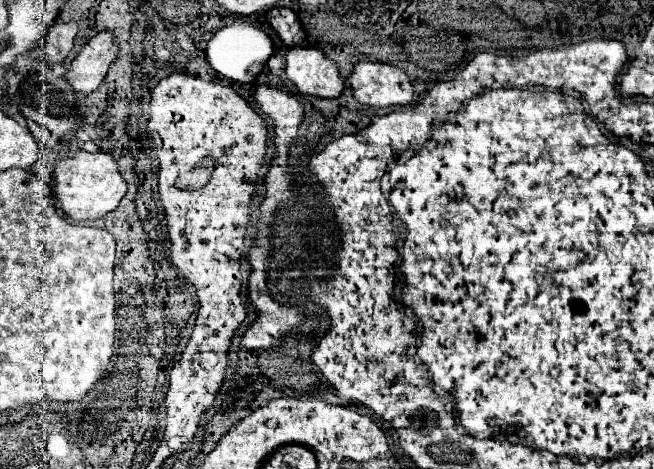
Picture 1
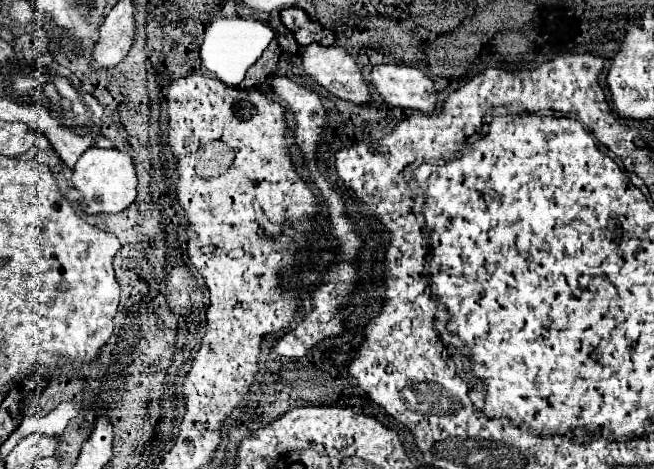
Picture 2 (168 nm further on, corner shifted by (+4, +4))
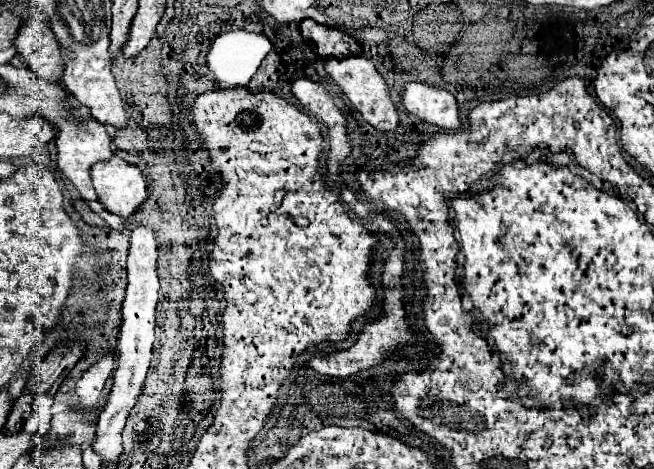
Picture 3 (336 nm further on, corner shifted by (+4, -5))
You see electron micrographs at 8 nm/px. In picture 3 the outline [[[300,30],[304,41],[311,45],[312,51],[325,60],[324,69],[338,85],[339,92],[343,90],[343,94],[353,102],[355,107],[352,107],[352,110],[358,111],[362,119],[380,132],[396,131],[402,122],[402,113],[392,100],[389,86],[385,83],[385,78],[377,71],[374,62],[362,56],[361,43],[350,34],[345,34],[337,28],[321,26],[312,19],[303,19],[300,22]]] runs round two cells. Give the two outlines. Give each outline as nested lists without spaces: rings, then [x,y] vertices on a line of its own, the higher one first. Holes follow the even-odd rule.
[[[303,19],[300,22],[300,30],[304,41],[311,45],[312,51],[321,59],[362,55],[361,43],[337,28],[321,26],[312,19]]]
[[[347,56],[345,58],[329,58],[324,61],[324,69],[328,76],[338,85],[339,92],[353,102],[352,110],[358,111],[373,128],[380,132],[396,131],[401,119],[401,112],[398,105],[392,100],[389,93],[389,86],[385,83],[385,78],[377,71],[374,62],[360,56]]]

